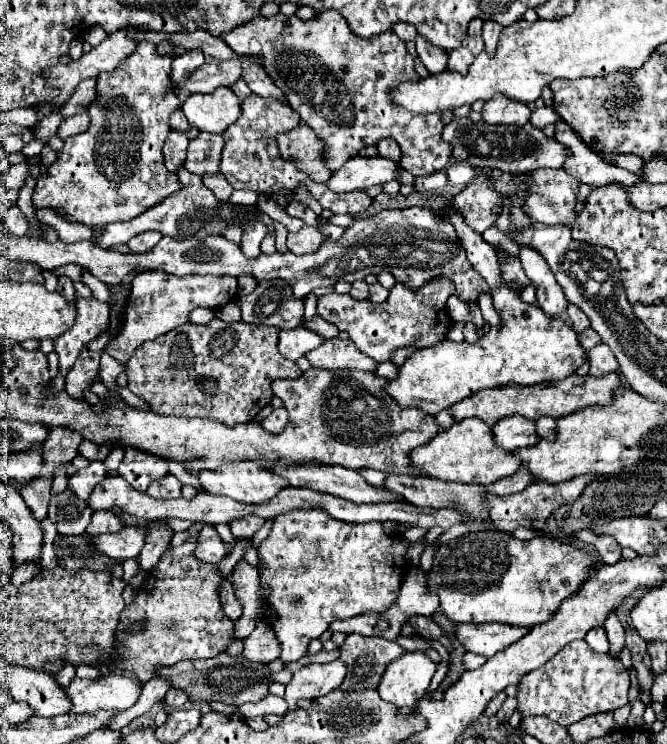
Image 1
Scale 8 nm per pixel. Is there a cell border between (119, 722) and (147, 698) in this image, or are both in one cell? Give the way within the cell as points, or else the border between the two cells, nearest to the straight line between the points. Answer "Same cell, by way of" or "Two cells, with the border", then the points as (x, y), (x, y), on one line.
Same cell, by way of (127, 715)

